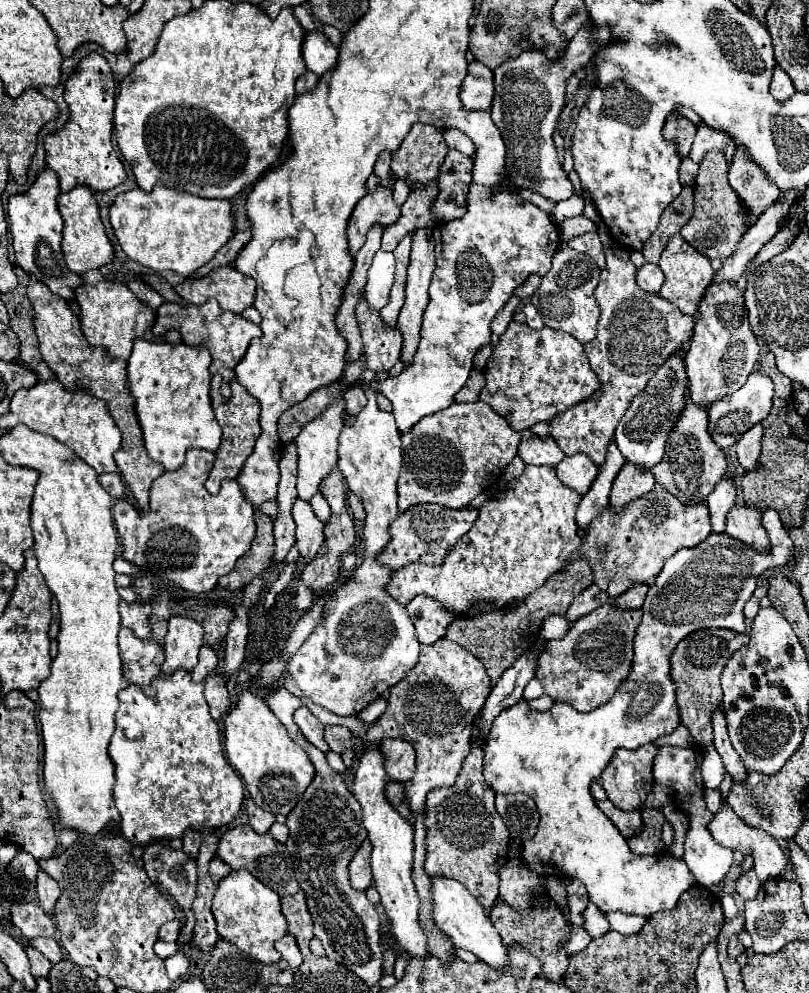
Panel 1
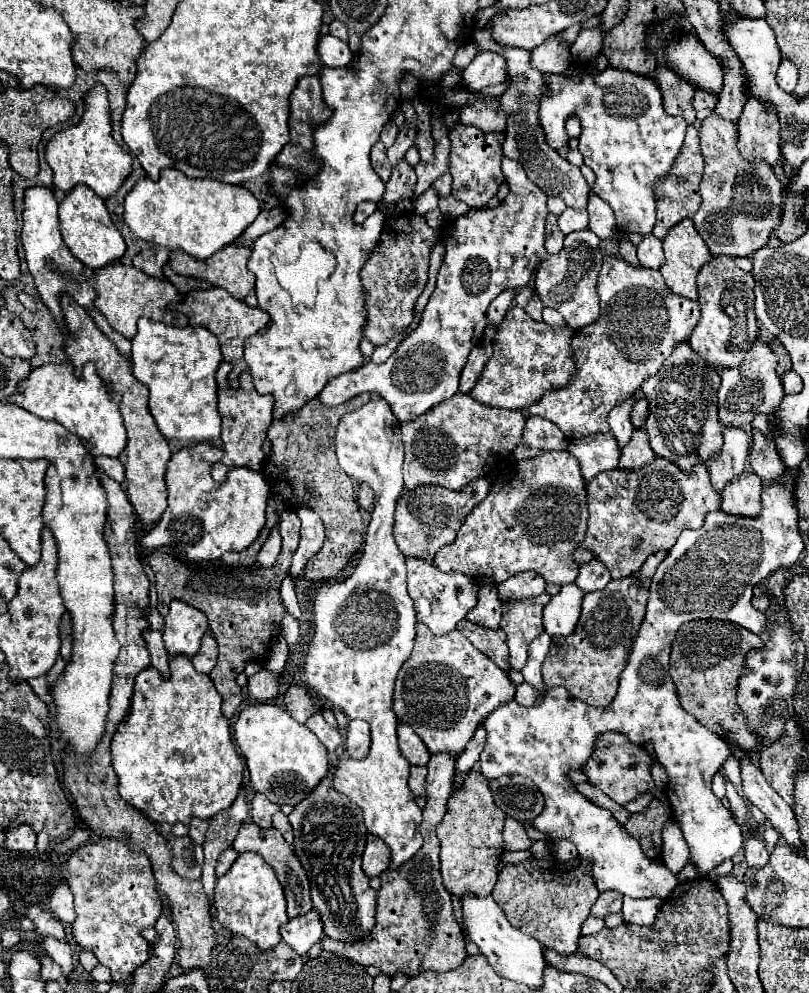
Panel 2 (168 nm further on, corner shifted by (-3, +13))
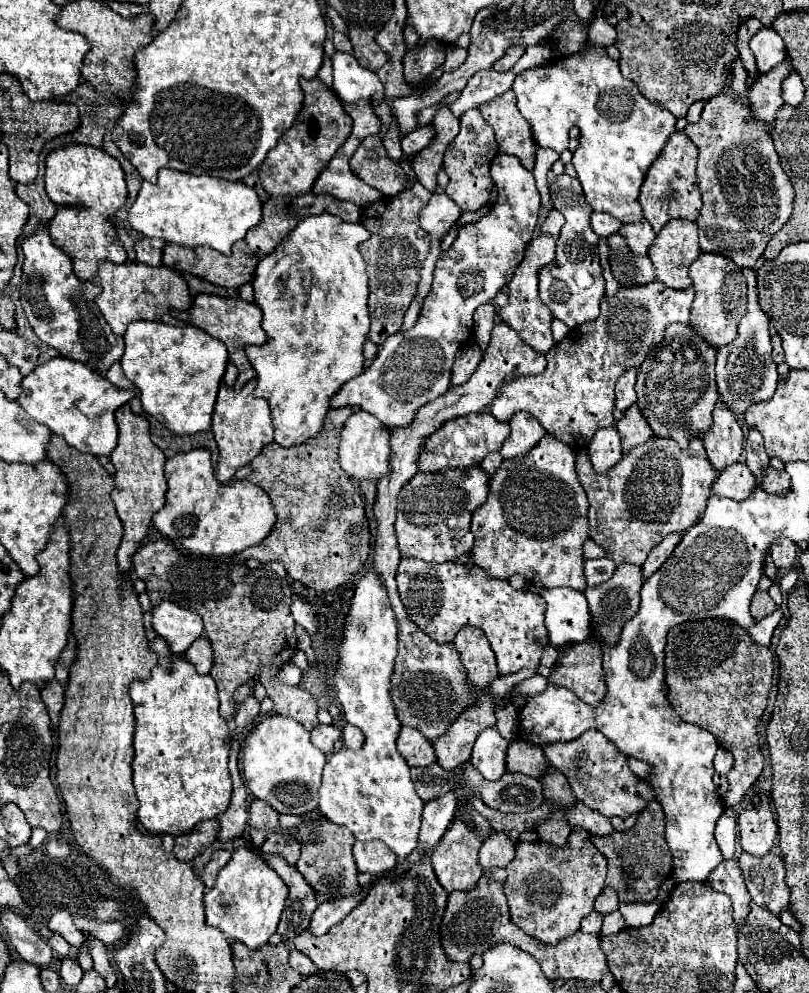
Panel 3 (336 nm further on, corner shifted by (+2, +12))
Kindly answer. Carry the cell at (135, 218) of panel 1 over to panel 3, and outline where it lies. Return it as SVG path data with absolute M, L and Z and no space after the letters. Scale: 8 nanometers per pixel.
M173 169L159 171L159 183L143 181L135 203L129 209L129 225L143 237L157 237L181 247L207 245L223 255L231 253L235 241L261 219L257 193L241 181L221 181L209 175L191 175Z

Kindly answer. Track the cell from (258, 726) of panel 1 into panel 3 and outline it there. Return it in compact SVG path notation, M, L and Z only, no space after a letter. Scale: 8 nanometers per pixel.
M277 713L261 715L243 743L243 777L247 789L279 813L305 815L317 809L317 791L325 755L309 741L309 731L295 719Z

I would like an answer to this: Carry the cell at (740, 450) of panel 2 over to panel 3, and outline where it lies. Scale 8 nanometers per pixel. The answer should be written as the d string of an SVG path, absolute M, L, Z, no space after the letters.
M717 403L713 409L713 427L703 435L709 463L717 471L723 471L727 465L737 463L743 451L743 439L745 435L735 415L725 405Z

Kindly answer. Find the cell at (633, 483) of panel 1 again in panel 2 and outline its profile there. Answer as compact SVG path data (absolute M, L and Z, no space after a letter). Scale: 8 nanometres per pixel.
M638 428L634 430L630 442L622 448L620 468L640 468L642 464L648 464L650 458L654 458L654 452L648 442L648 432L644 428Z

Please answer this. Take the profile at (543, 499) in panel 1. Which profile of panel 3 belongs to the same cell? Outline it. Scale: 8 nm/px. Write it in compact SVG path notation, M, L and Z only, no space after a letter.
M547 435L525 457L505 459L489 481L487 501L473 511L473 549L455 565L475 563L497 579L519 573L537 587L585 589L583 543L587 535L587 495L575 473L575 449Z

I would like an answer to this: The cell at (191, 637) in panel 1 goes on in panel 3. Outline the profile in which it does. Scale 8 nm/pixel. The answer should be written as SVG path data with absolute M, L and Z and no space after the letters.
M161 601L153 607L153 629L167 641L173 655L183 655L189 645L201 637L203 621L189 609L183 609L171 601Z

